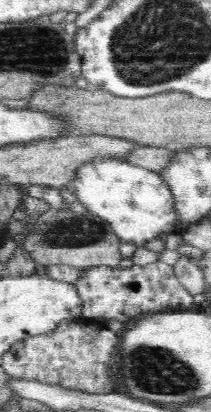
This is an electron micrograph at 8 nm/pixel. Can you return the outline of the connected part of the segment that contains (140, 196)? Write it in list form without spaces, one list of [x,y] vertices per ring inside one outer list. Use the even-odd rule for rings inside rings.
[[[97,157],[84,162],[67,184],[86,210],[107,221],[122,240],[143,246],[161,233],[169,234],[178,221],[174,196],[158,172],[133,166],[130,162]]]

